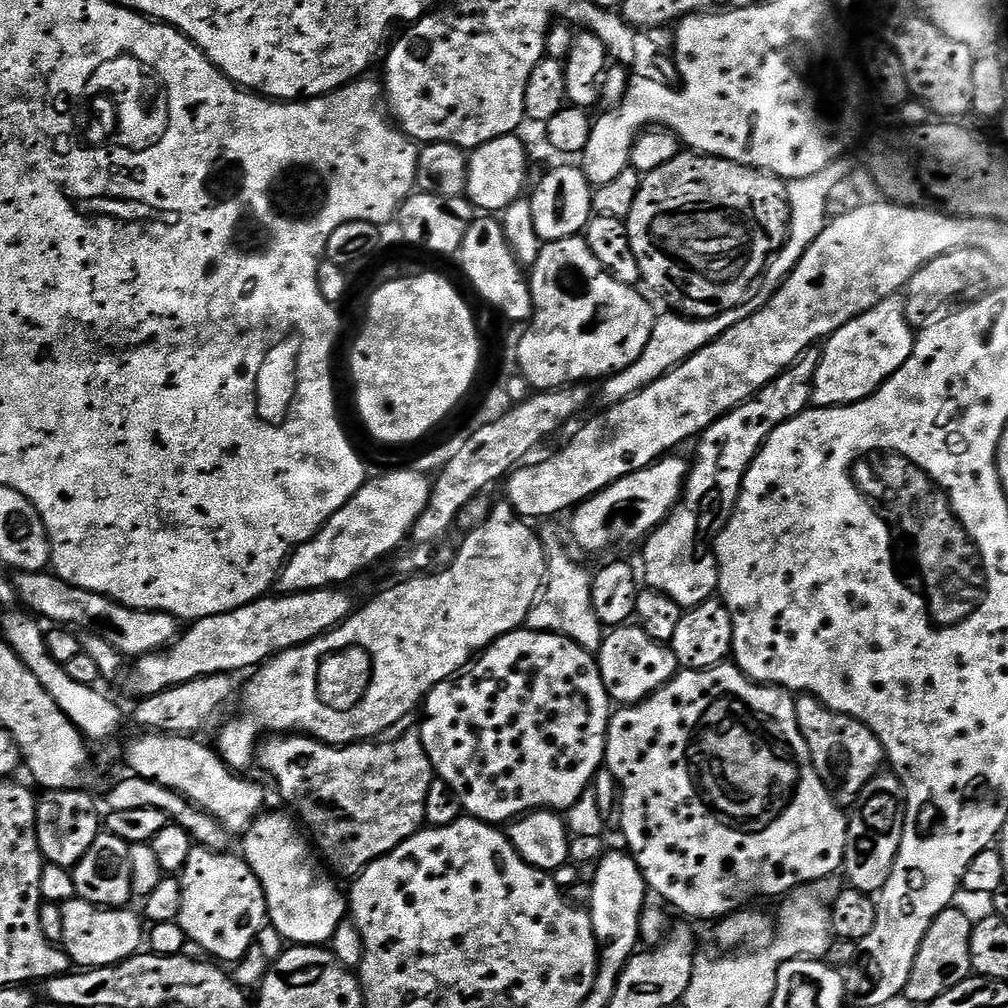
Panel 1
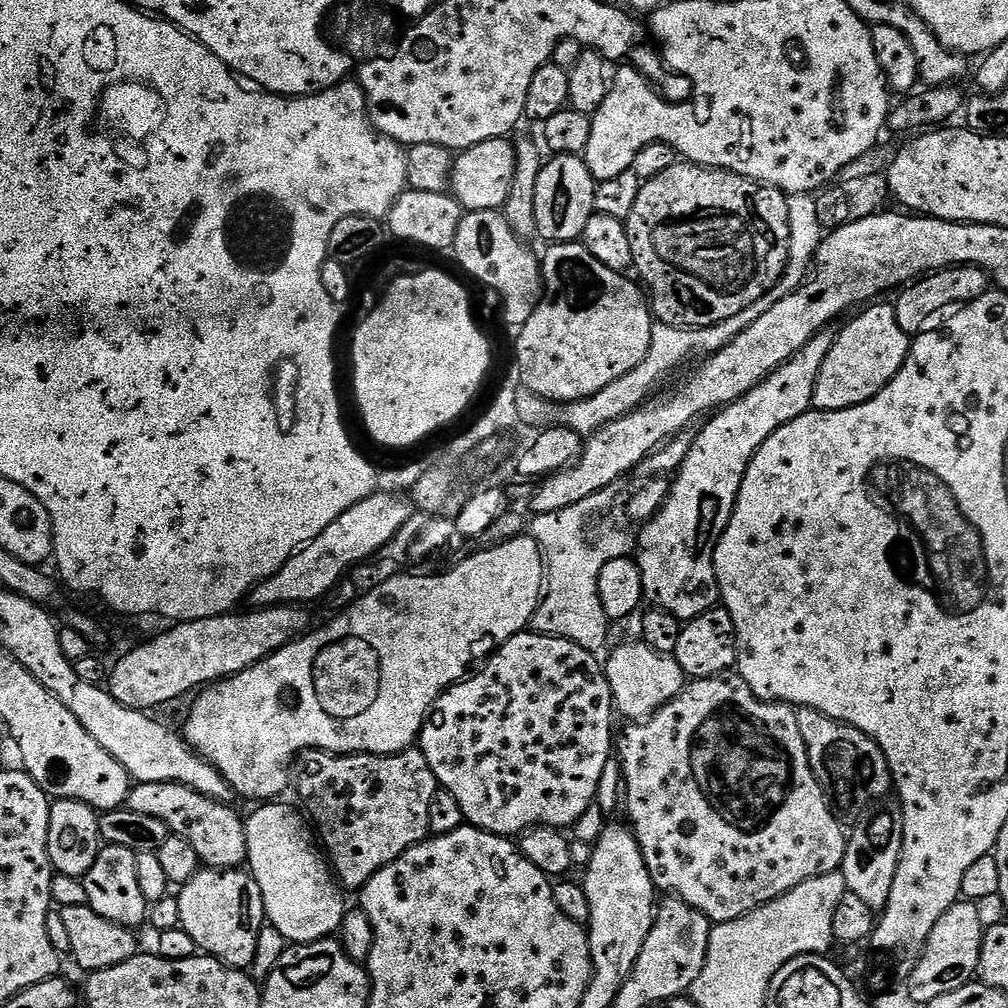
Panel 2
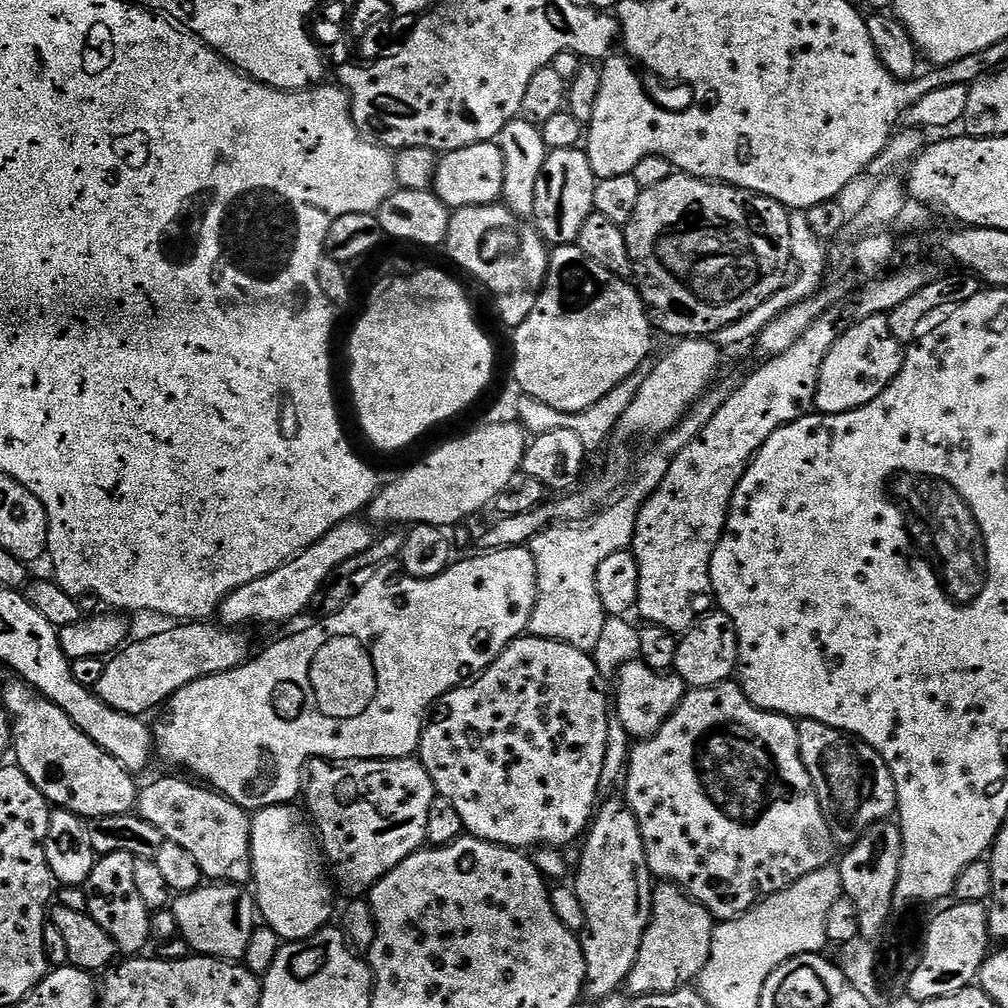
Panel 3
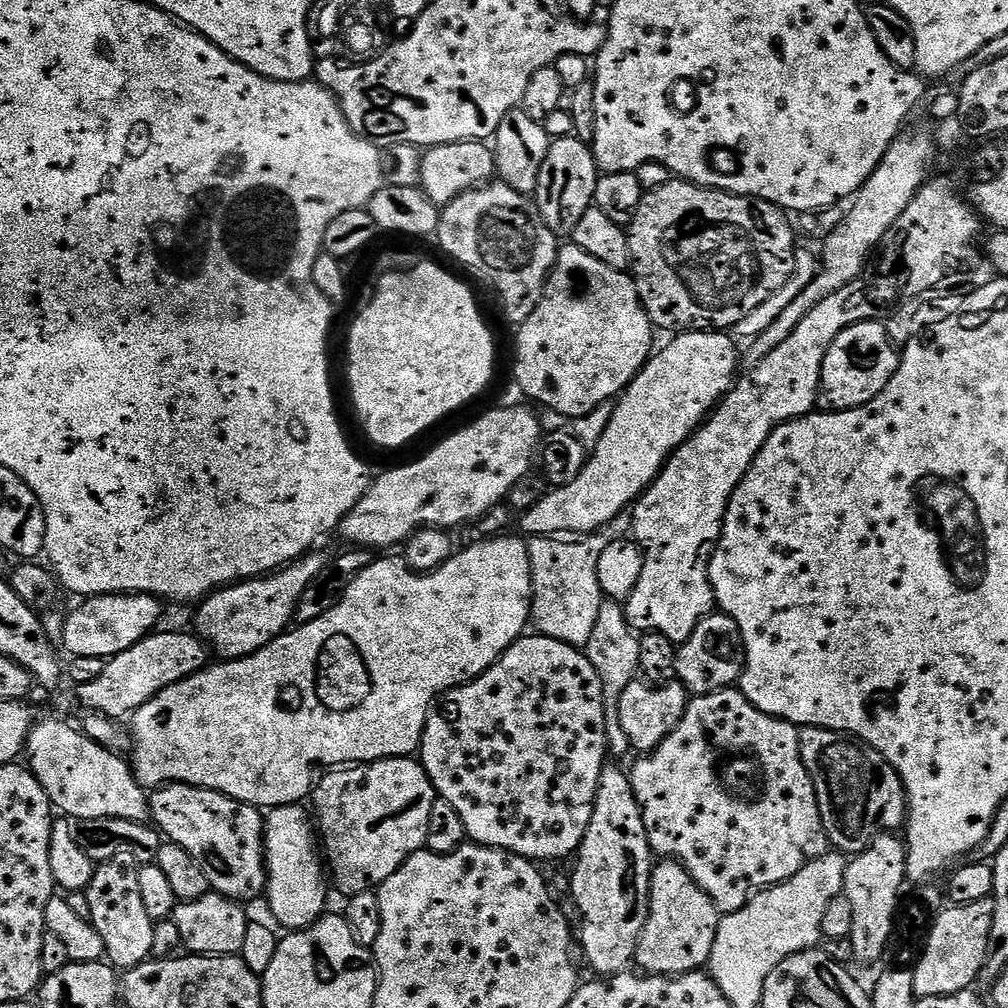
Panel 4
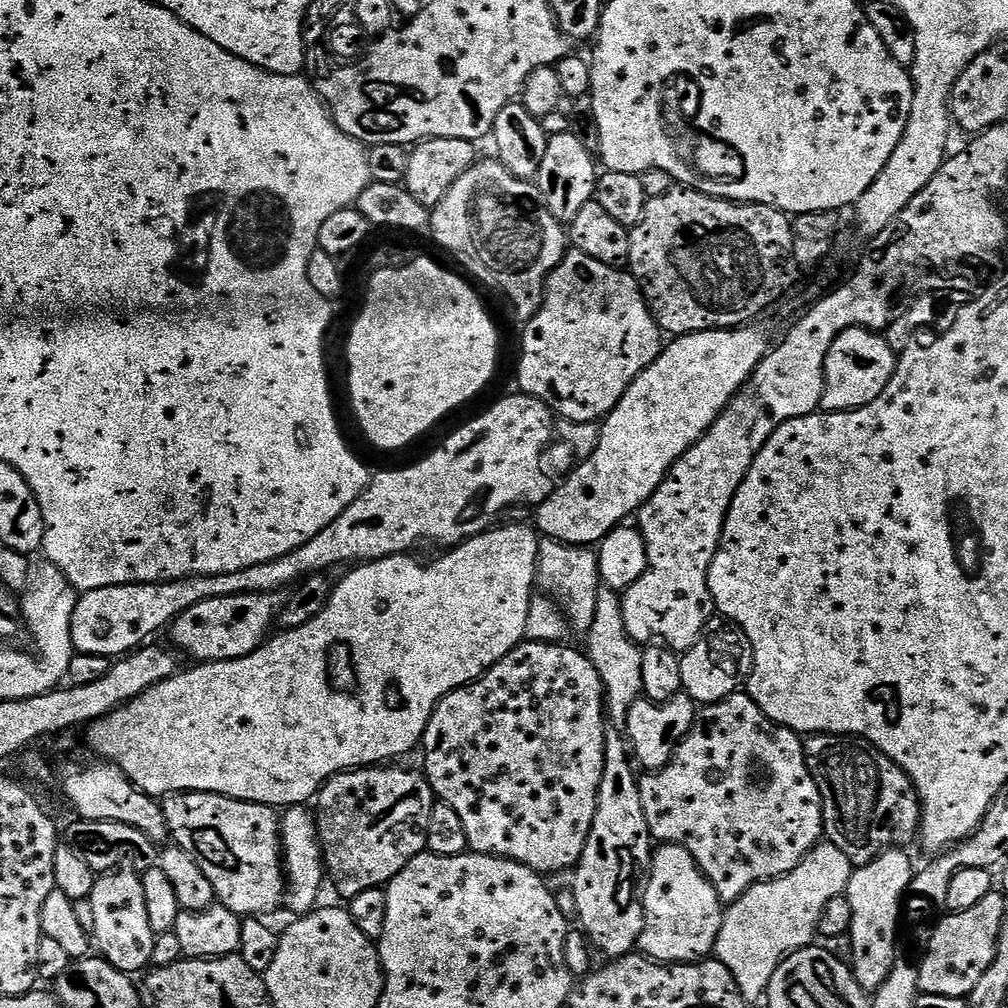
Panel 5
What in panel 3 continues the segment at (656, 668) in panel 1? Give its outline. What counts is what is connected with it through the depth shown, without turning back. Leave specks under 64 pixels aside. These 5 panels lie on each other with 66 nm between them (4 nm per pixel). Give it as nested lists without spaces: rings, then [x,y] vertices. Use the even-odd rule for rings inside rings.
[[[639,658],[626,661],[615,675],[614,683],[616,683],[616,688],[614,684],[614,709],[629,736],[637,741],[647,740],[648,737],[654,735],[675,714],[676,707],[682,702],[686,691],[684,680],[681,676],[676,675],[675,671],[659,672],[650,666],[646,666],[644,661]]]

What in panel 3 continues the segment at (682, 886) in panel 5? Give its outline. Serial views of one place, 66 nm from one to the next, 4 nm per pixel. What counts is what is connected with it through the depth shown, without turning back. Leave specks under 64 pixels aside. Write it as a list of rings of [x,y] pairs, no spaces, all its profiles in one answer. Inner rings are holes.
[[[671,882],[657,883],[652,894],[652,917],[628,976],[627,991],[633,996],[652,996],[691,985],[710,958],[713,927],[711,914],[684,889]]]

